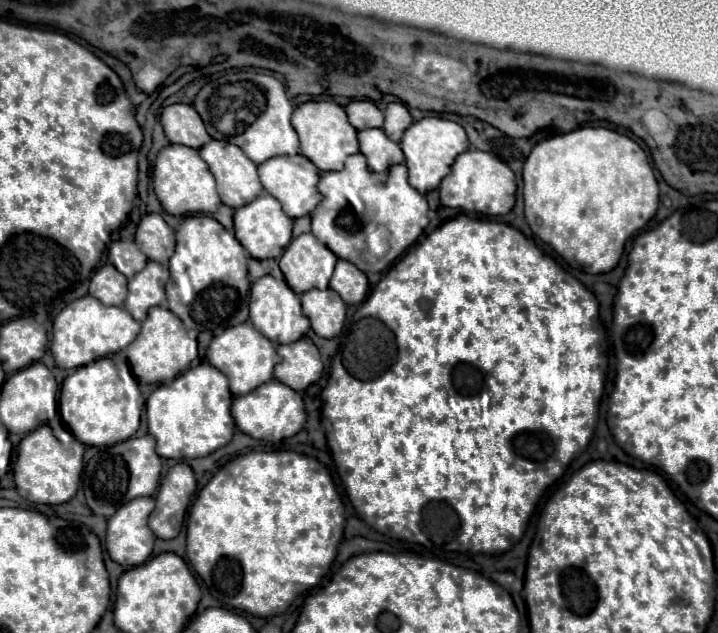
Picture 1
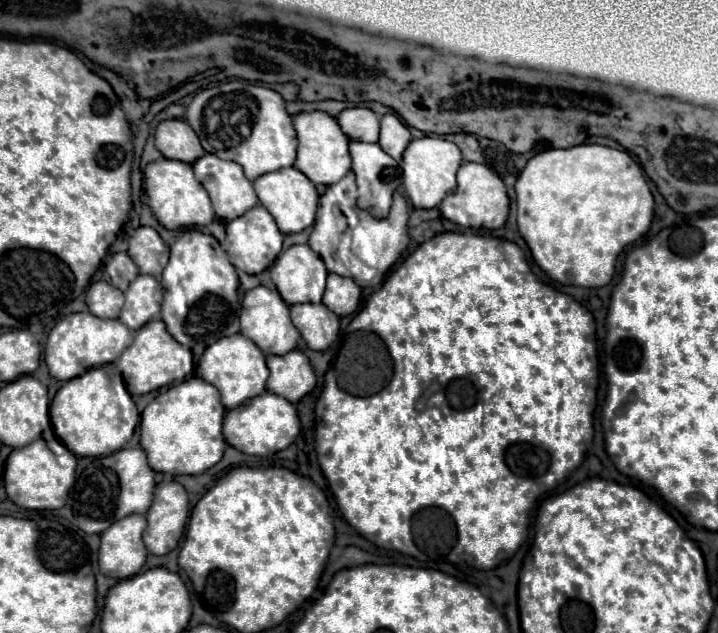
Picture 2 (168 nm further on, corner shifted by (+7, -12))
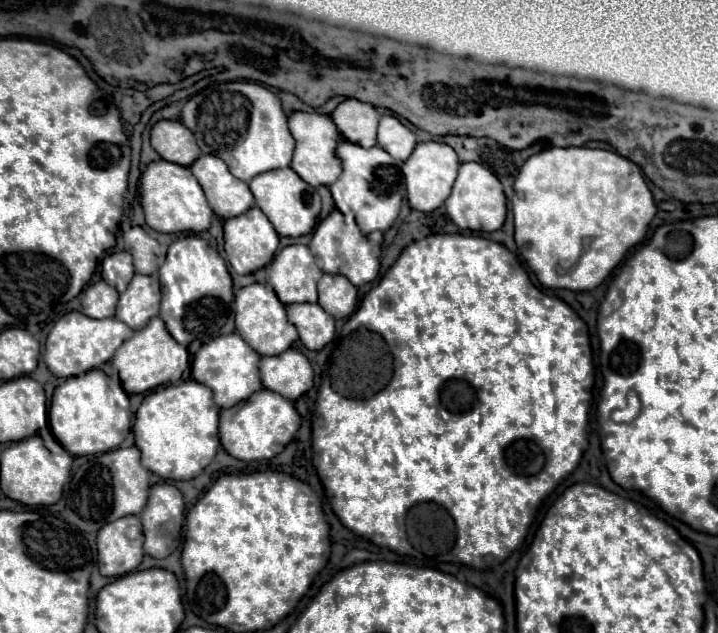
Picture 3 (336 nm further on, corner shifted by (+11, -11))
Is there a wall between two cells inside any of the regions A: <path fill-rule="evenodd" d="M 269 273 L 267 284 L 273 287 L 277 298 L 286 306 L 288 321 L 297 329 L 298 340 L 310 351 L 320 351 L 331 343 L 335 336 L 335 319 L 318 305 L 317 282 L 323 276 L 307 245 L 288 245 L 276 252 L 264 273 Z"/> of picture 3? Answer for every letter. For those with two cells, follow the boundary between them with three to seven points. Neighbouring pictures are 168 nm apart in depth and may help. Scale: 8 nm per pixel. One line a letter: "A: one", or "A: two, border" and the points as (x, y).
A: two, border (317, 302), (293, 302), (285, 305)

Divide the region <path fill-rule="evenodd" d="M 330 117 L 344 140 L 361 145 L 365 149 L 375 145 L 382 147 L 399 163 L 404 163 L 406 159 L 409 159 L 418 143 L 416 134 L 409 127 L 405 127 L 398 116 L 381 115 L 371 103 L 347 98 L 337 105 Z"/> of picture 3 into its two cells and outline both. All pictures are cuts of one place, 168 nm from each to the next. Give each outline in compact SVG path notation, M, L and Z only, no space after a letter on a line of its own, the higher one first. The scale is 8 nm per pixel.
M347 98L337 105L330 117L344 140L369 149L377 145L381 116L371 103Z
M382 115L378 124L377 146L385 149L399 163L404 163L413 154L418 140L416 134L401 123L395 115Z

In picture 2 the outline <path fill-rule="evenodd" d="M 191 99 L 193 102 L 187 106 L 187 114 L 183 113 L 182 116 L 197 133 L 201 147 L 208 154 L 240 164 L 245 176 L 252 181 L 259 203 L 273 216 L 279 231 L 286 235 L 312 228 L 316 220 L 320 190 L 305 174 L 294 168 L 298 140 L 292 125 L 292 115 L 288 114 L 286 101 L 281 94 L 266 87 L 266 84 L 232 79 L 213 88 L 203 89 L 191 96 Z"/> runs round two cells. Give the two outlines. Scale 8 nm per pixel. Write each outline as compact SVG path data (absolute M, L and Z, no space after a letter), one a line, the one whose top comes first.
M232 79L203 89L193 96L187 106L187 114L182 114L190 128L197 133L201 147L208 154L240 164L249 181L255 181L262 174L280 168L294 167L298 140L292 125L286 101L266 84Z
M294 167L280 168L262 174L252 184L259 203L273 216L281 233L293 234L313 227L320 190L300 170Z

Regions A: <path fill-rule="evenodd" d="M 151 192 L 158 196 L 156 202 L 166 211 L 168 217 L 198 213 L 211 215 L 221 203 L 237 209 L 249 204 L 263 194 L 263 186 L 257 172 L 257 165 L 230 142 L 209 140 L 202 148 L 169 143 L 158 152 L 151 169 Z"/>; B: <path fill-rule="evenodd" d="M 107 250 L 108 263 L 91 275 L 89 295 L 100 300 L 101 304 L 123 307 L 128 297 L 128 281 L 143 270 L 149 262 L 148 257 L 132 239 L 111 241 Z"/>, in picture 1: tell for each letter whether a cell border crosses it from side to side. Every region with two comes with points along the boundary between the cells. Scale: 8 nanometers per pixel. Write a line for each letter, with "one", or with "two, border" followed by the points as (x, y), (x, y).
A: two, border (199, 149), (198, 153), (201, 159), (215, 180), (216, 191), (221, 202)
B: two, border (108, 263), (118, 271), (128, 279)

